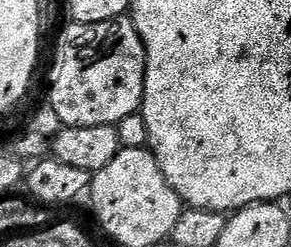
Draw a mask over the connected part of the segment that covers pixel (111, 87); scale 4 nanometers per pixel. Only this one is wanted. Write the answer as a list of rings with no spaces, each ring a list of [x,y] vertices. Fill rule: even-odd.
[[[132,16],[107,19],[107,23],[66,26],[56,34],[57,50],[53,53],[53,70],[49,73],[47,105],[55,111],[58,122],[65,127],[117,126],[127,115],[140,113],[145,98],[145,48]]]

